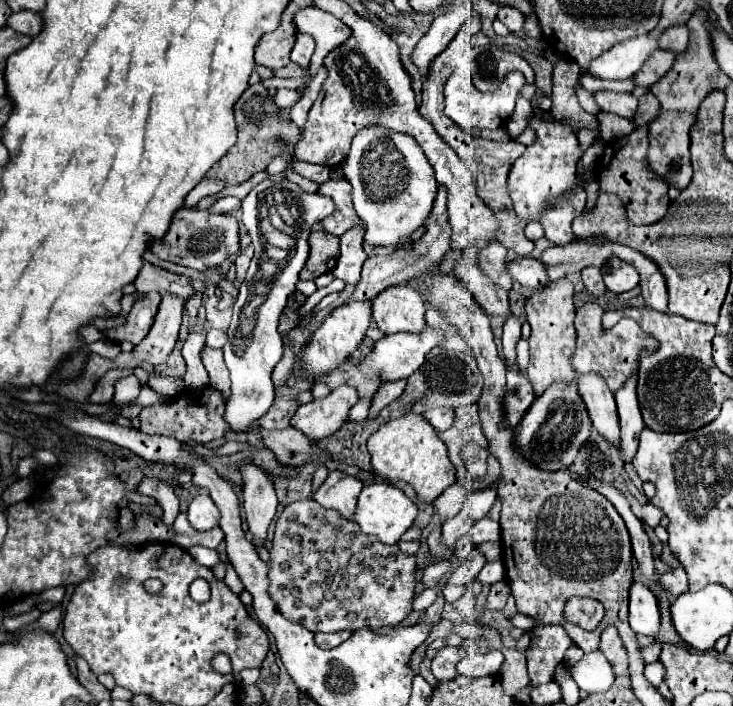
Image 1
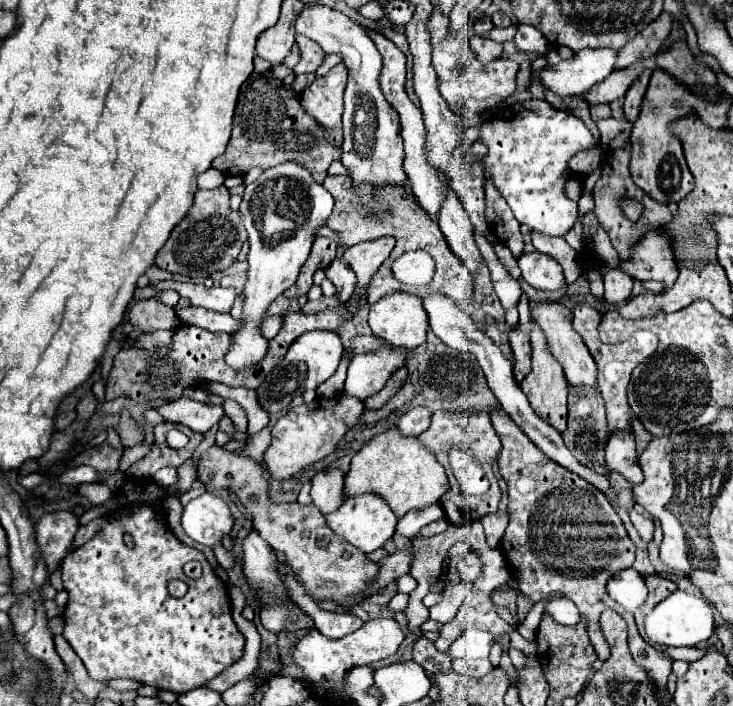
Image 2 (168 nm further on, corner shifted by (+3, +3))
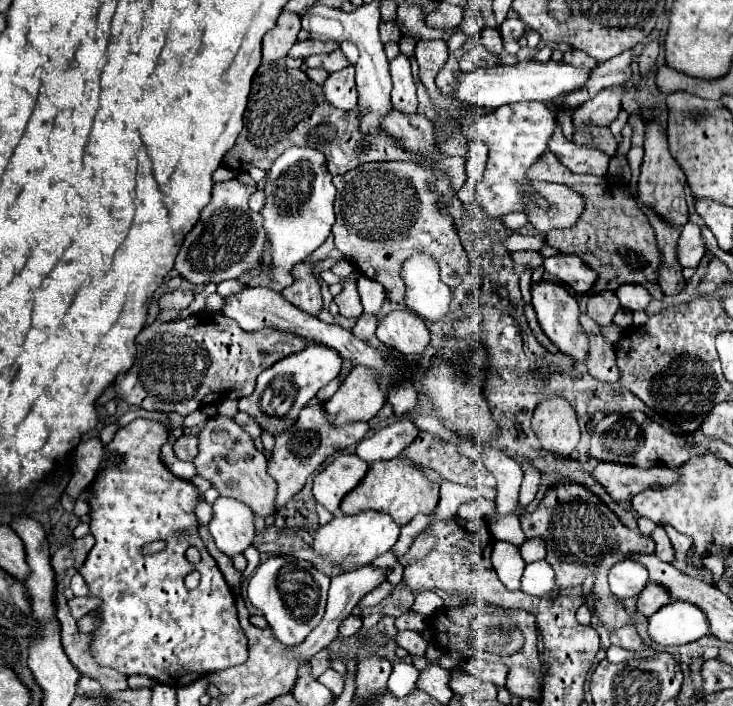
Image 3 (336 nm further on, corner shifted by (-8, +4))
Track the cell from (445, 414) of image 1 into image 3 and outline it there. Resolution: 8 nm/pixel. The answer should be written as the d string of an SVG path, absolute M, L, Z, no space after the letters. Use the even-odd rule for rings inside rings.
M400 419L376 431L370 439L360 441L356 447L356 453L366 463L372 463L378 459L394 459L418 437L418 433L420 429L410 419Z

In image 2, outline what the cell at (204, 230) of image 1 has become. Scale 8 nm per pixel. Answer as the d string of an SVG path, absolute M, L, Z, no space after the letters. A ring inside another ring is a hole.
M225 186L221 188L213 188L213 190L197 190L195 194L195 202L189 210L189 214L181 220L181 224L171 232L167 244L163 246L163 250L157 254L157 266L161 270L167 270L167 272L173 272L173 274L191 274L195 272L195 276L215 276L217 272L223 272L227 270L235 260L237 260L237 254L241 252L241 246L245 244L247 240L247 232L241 224L241 214L239 212L233 212L229 208L229 190Z

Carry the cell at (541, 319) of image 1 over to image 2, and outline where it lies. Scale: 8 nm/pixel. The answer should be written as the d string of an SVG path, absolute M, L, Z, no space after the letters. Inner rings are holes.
M533 326L531 330L531 346L533 346L533 372L523 378L521 390L525 392L529 404L533 406L539 418L549 422L557 432L565 432L567 428L567 378L563 374L561 364L547 350L543 332L537 326Z

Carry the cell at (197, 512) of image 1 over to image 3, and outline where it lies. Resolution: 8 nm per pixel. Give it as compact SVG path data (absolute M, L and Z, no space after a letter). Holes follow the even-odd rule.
M218 497L212 503L212 509L214 509L214 513L208 523L208 529L210 529L210 535L214 537L218 549L222 553L226 553L228 557L244 553L246 547L250 547L254 543L254 513L242 501L236 501L230 497Z

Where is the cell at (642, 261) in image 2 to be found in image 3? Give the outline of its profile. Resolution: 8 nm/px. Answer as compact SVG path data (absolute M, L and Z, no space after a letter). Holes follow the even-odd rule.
M686 223L682 227L678 247L676 247L676 259L680 267L696 267L704 255L706 249L700 239L700 227L694 223Z

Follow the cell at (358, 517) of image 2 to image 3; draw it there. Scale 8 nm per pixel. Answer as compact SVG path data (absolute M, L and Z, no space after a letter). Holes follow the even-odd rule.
M368 509L356 515L344 515L342 511L336 511L332 521L316 531L312 549L338 567L362 567L372 563L378 555L390 551L398 541L400 529L402 527L396 521L392 521L388 513Z

